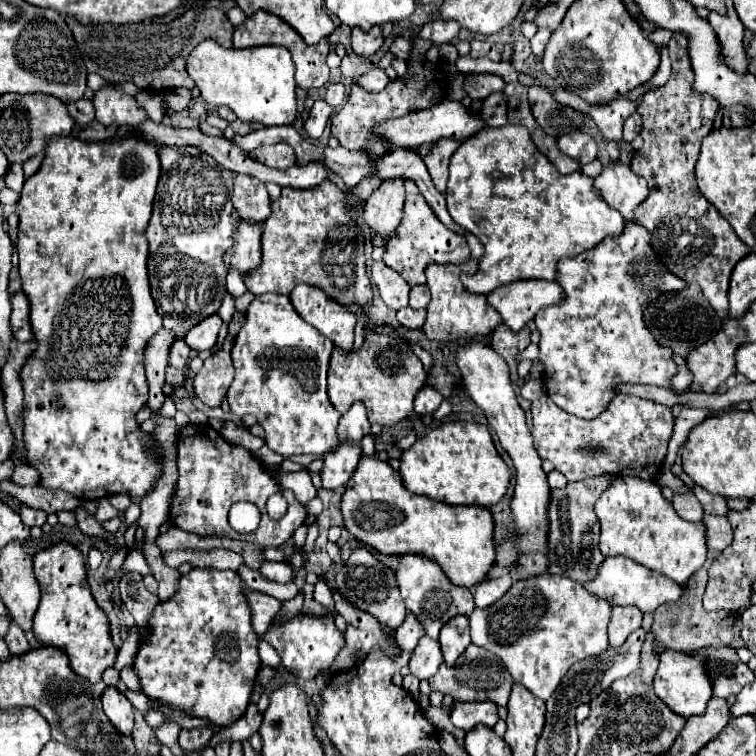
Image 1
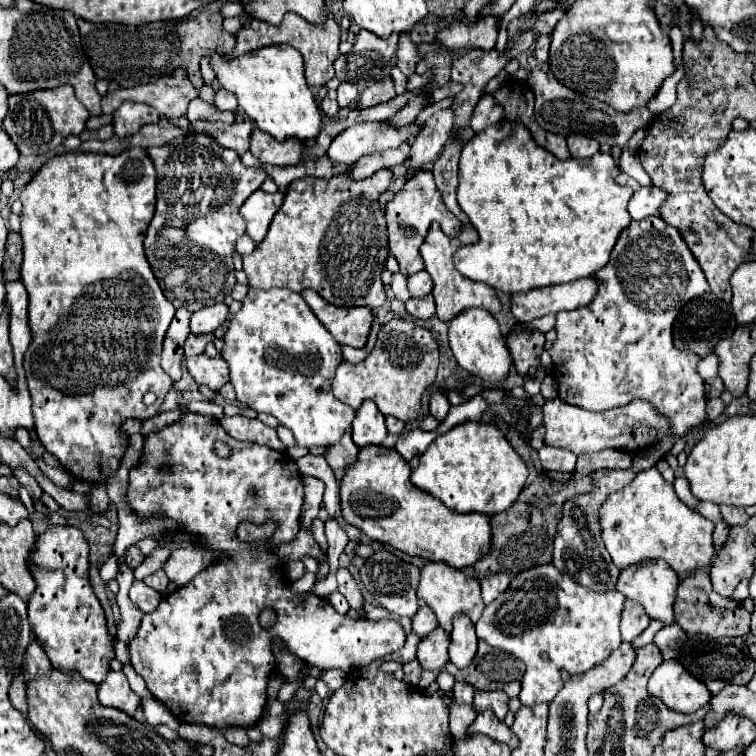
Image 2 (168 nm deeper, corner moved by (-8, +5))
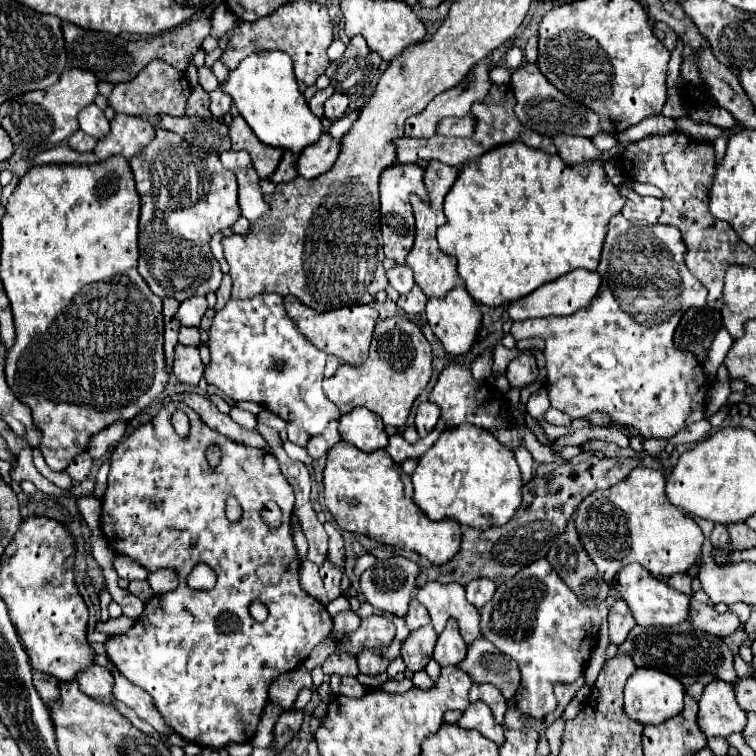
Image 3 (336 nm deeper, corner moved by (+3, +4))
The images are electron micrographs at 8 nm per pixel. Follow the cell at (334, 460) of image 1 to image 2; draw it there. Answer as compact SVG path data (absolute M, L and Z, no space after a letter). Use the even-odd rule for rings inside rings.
M347 431L347 433L339 439L339 443L327 447L327 451L325 451L323 457L327 459L327 463L329 463L329 467L331 467L333 471L343 471L345 467L349 467L349 465L355 463L357 453L359 453L359 447L353 443L351 433Z

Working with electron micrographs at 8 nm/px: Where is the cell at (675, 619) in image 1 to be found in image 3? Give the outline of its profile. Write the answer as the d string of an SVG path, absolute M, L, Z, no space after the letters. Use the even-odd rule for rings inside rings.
M690 600L690 616L688 622L704 632L714 636L730 636L740 626L740 618L734 612L716 612L710 604L700 604L698 600Z

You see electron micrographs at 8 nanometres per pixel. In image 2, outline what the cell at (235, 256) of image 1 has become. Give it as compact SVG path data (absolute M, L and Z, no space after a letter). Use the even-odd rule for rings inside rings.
M257 189L255 195L251 195L243 203L241 215L247 221L247 233L253 237L255 243L259 243L265 237L273 215L283 205L283 199L285 199L285 195L281 191L277 191L277 193L265 193L265 191Z

